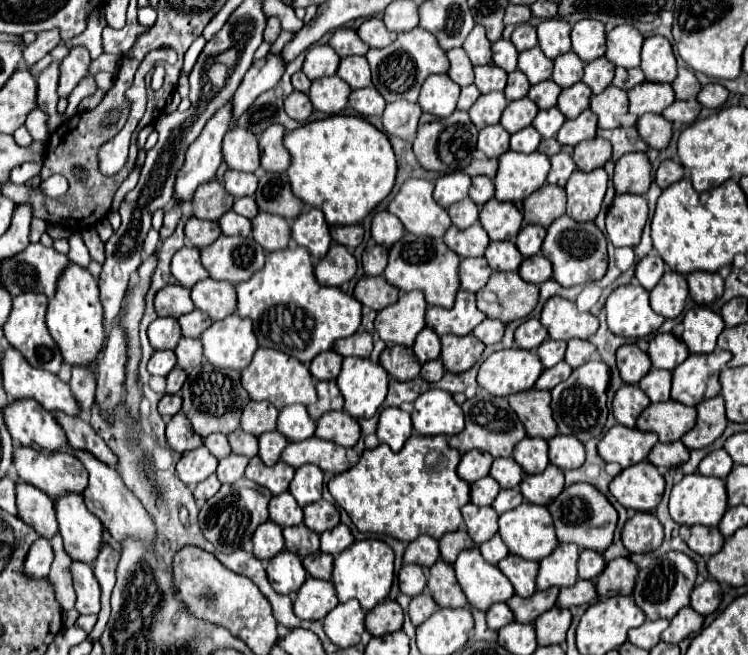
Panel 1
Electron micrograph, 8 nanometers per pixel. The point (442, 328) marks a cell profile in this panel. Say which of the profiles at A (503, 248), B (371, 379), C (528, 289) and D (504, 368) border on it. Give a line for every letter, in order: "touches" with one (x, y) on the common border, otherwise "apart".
A: apart
B: apart
C: touches (479, 308)
D: apart

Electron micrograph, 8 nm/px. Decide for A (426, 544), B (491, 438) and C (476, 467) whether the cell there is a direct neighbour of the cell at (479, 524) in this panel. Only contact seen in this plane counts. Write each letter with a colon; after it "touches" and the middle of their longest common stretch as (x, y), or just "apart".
A: apart
B: apart
C: apart

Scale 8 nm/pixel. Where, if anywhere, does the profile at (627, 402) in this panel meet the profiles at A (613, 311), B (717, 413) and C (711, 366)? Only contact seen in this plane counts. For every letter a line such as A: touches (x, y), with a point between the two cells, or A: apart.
A: apart
B: apart
C: apart

